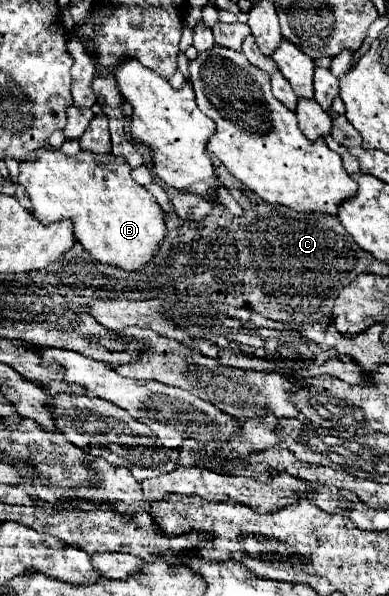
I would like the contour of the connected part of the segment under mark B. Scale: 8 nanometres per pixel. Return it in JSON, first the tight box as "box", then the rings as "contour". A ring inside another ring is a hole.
{"box":[18,151,166,271],"contour":[[[46,151],[38,161],[20,161],[20,177],[18,183],[28,191],[34,209],[36,219],[42,225],[58,223],[64,219],[70,219],[74,225],[74,237],[76,241],[90,253],[90,257],[98,263],[112,265],[124,271],[144,271],[146,265],[152,263],[156,257],[160,243],[166,237],[166,225],[162,207],[158,205],[156,197],[148,193],[142,185],[138,185],[132,175],[130,167],[122,157],[104,155],[96,157],[92,153],[80,151],[76,157],[66,157],[60,151]]]}

